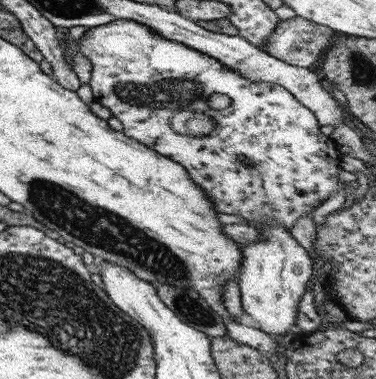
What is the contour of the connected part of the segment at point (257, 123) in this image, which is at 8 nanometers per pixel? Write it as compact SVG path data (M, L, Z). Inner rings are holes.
M116 20L102 26L89 28L81 39L72 40L70 38L61 41L60 49L62 49L64 59L70 63L71 67L74 65L72 56L72 51L74 49L79 50L88 58L92 64L92 78L89 85L91 86L95 101L109 108L112 116L120 119L120 122L122 122L124 126L124 134L128 135L128 137L134 138L138 142L144 142L146 147L152 148L152 150L158 152L158 154L162 154L188 169L190 179L192 179L198 187L202 187L202 189L206 191L206 195L214 201L214 209L216 209L218 213L240 216L251 223L276 221L280 226L292 229L299 218L311 214L316 206L320 206L323 202L326 202L334 192L340 192L340 190L344 190L348 185L344 183L338 175L340 174L340 170L342 170L342 167L340 167L340 164L342 164L340 161L342 154L338 149L338 144L320 131L320 124L316 116L314 116L314 113L303 104L300 104L300 102L290 94L290 91L282 88L282 86L273 83L253 84L246 78L239 76L235 71L229 70L226 66L223 66L224 64L218 62L216 58L212 58L208 56L208 54L202 54L202 52L198 52L198 50L194 50L194 48L190 48L190 46L180 44L180 42L162 38L162 36L160 36L158 32L154 32L152 28L148 28L146 25L140 24L140 22L134 22L134 20ZM216 93L229 96L231 98L231 104L222 110L213 109L208 106L208 96ZM180 112L190 112L190 114L202 112L202 114L206 114L206 116L212 118L214 128L212 128L211 133L203 136L194 136L194 134L190 133L180 134L170 125L170 117L176 116L176 114L180 114ZM240 156L250 158L254 164L252 164L252 166L244 166L244 164L240 162Z

